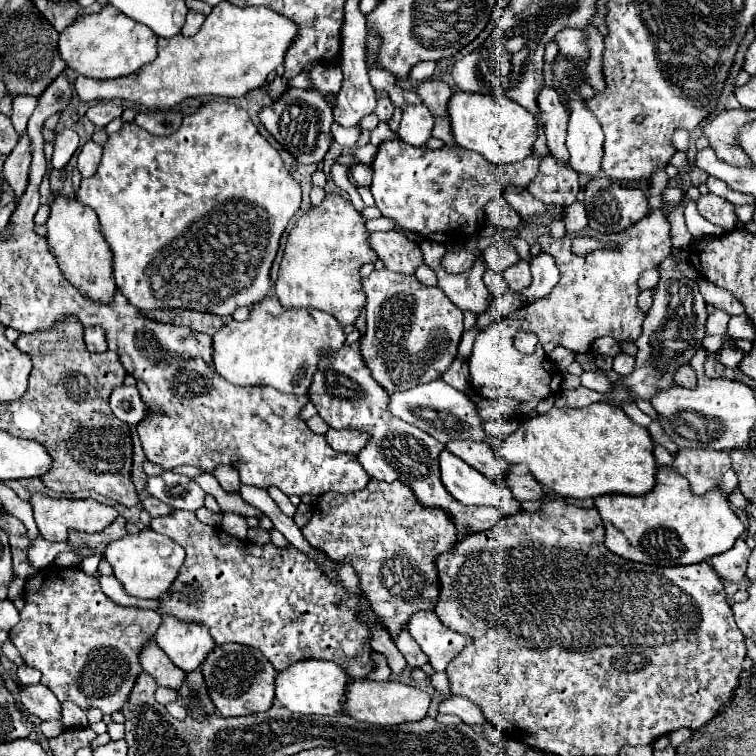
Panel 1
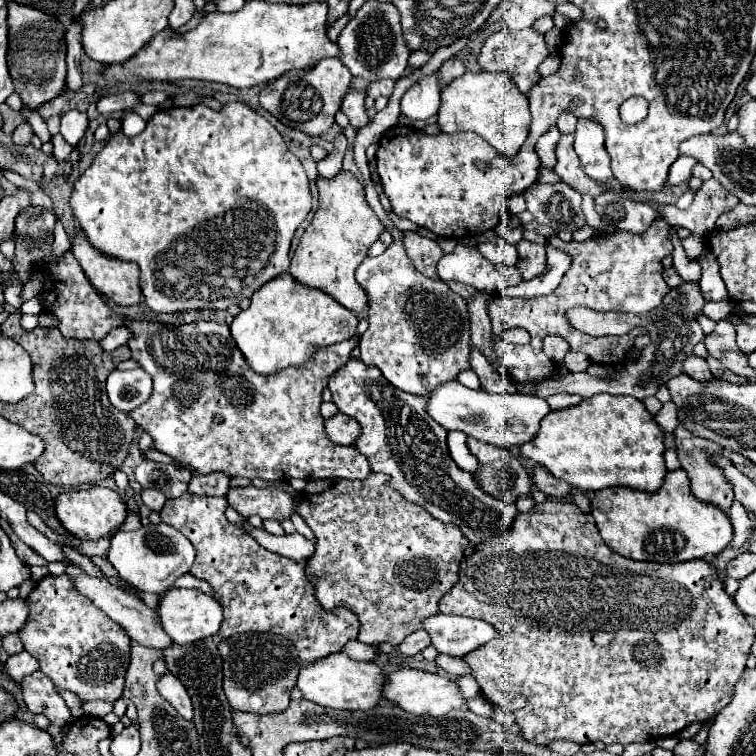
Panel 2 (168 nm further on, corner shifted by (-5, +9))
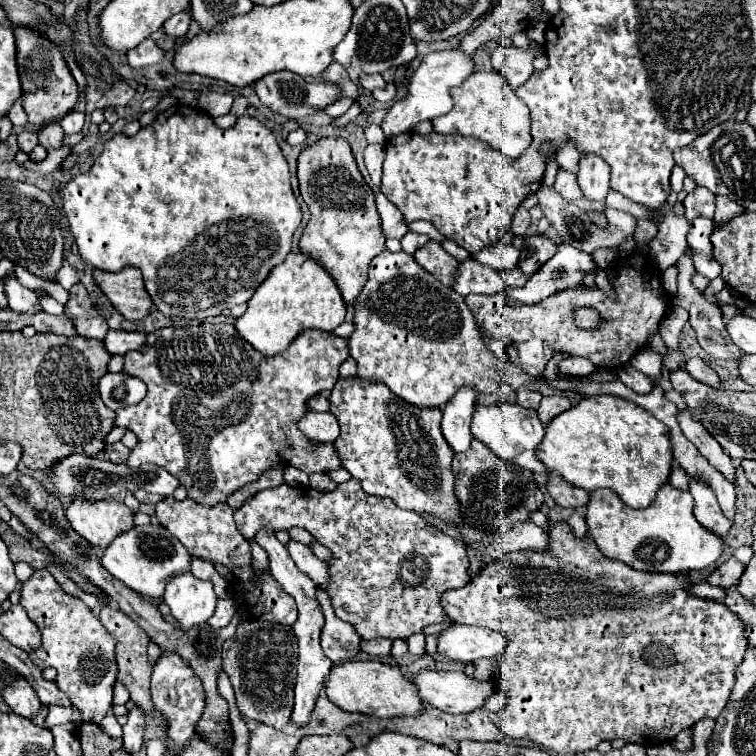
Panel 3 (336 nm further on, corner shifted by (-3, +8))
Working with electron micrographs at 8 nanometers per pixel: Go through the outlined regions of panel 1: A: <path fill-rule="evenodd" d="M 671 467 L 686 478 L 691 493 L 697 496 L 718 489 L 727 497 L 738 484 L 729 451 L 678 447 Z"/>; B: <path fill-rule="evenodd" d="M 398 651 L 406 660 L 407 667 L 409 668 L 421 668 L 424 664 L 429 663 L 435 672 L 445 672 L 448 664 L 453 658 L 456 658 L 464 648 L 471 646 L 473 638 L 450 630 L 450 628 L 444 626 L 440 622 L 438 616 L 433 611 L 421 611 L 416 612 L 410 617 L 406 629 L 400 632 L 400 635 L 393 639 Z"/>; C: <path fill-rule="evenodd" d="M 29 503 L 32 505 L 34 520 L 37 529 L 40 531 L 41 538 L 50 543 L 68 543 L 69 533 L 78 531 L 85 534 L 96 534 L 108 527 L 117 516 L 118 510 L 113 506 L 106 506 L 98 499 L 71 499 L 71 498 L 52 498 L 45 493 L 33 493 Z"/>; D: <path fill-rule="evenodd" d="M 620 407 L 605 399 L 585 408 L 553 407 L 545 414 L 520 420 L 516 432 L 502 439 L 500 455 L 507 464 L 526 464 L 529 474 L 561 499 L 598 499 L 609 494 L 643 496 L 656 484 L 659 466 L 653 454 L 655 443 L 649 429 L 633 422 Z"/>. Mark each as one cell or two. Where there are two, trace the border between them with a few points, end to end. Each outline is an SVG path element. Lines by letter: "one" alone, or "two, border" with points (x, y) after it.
A: one
B: two, border (406, 627), (417, 645), (429, 662)
C: one
D: one

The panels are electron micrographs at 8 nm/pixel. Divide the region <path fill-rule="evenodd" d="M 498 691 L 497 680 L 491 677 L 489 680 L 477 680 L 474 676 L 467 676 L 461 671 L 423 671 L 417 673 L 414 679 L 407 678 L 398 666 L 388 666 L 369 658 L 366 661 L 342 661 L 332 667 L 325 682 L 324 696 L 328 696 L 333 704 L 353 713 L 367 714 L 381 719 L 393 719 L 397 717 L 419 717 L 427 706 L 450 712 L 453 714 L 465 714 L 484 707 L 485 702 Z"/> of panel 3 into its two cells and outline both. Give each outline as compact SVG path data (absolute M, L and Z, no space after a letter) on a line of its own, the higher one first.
M373 658L366 661L342 661L334 665L325 682L324 696L328 696L341 710L381 719L416 718L427 707L420 698L417 686L398 666L388 666Z
M423 671L412 679L417 686L420 698L426 706L431 706L443 712L465 714L484 707L485 702L498 691L497 680L477 680L461 671Z

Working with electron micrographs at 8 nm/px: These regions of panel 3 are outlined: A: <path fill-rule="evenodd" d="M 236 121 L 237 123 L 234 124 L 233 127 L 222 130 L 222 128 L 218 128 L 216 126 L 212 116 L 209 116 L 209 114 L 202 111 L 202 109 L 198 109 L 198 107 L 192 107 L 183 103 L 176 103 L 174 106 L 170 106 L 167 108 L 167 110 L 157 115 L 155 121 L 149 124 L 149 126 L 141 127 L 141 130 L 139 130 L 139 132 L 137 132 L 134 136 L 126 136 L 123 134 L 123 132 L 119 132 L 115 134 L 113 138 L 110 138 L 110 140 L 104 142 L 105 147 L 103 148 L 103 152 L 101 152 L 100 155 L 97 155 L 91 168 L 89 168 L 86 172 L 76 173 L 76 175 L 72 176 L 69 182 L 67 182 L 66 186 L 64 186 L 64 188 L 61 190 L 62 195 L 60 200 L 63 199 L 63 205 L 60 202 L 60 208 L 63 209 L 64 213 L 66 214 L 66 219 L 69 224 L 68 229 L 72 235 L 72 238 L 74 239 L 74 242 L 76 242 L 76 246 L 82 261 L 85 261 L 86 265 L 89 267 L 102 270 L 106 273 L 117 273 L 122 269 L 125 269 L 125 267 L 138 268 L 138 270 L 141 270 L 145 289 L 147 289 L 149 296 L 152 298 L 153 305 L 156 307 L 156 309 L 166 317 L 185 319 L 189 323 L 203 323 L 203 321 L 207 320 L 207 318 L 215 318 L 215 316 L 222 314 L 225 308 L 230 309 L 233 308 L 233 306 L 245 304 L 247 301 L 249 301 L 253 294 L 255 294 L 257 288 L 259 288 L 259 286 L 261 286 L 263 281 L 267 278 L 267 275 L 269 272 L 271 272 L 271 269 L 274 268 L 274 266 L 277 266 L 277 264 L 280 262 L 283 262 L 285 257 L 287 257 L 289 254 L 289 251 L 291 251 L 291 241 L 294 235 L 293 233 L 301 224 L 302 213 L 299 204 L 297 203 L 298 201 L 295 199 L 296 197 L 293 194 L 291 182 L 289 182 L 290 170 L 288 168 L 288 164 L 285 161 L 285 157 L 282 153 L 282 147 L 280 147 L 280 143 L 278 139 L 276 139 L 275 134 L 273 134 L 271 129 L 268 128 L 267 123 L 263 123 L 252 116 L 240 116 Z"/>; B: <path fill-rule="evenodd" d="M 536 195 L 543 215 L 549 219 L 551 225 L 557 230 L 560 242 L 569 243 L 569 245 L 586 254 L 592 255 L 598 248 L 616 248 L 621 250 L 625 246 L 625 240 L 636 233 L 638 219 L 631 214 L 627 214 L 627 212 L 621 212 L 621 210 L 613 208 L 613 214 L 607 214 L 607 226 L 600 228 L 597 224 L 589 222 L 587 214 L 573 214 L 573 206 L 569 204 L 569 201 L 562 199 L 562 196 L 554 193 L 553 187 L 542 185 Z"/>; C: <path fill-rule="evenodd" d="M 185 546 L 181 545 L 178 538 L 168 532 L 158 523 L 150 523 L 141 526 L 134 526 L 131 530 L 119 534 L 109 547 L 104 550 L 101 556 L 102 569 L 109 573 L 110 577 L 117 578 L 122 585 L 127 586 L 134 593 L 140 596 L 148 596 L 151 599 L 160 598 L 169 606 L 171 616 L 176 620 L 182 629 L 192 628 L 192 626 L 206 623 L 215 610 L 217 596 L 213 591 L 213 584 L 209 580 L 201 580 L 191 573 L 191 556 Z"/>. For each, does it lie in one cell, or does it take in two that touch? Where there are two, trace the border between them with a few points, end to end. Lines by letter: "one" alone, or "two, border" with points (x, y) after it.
A: one
B: one
C: two, border (189, 571), (185, 570), (174, 575), (166, 583), (162, 598)

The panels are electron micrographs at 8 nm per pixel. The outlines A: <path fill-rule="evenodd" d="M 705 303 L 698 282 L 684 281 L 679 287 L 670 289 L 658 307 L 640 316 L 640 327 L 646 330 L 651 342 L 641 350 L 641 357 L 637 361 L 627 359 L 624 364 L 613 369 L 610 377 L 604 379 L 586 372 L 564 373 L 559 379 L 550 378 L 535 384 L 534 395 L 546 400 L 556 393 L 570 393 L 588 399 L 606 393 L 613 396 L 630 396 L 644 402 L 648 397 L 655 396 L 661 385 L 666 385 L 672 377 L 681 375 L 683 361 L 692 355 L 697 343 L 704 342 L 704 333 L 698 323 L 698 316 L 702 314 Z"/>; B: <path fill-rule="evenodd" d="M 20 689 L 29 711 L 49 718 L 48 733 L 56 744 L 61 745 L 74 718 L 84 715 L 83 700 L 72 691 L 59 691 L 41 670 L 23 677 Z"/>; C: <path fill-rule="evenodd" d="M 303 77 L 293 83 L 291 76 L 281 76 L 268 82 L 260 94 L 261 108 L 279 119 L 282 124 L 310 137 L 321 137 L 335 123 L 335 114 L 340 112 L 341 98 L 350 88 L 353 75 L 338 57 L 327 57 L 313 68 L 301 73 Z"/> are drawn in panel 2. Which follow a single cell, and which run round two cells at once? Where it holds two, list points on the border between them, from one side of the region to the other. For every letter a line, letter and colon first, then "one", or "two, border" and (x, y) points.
A: one
B: two, border (59, 691), (66, 705), (73, 718)
C: one

